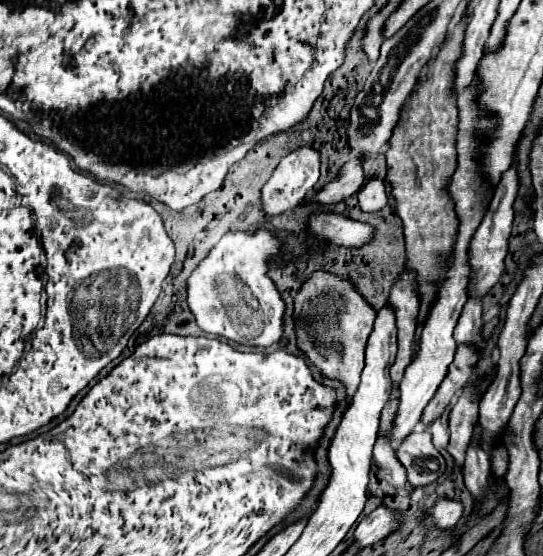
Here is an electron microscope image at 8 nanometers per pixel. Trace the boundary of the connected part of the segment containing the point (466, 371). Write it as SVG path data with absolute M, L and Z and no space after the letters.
M460 345L456 351L454 361L448 367L448 375L438 387L434 399L426 405L426 411L422 413L420 423L428 427L432 421L440 419L444 409L454 401L454 397L464 389L464 385L470 383L470 377L474 373L474 363L478 361L478 351L474 347Z

